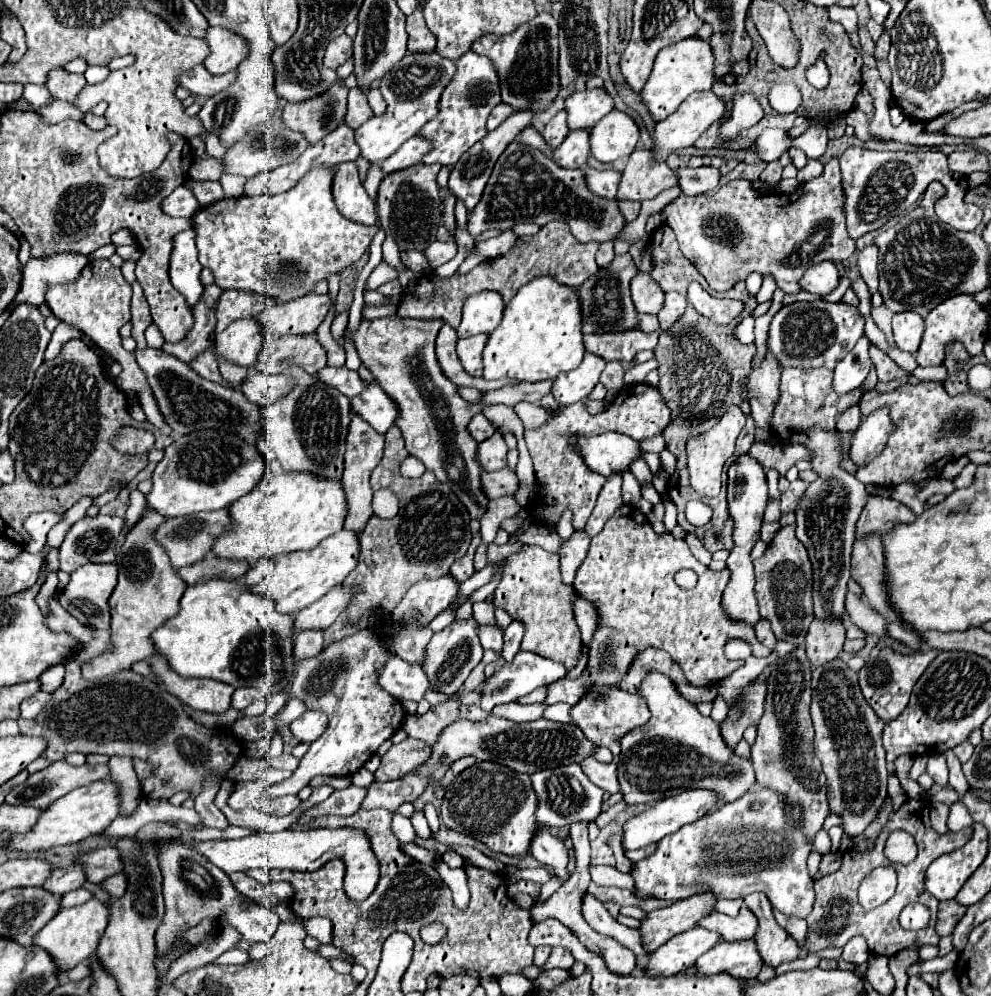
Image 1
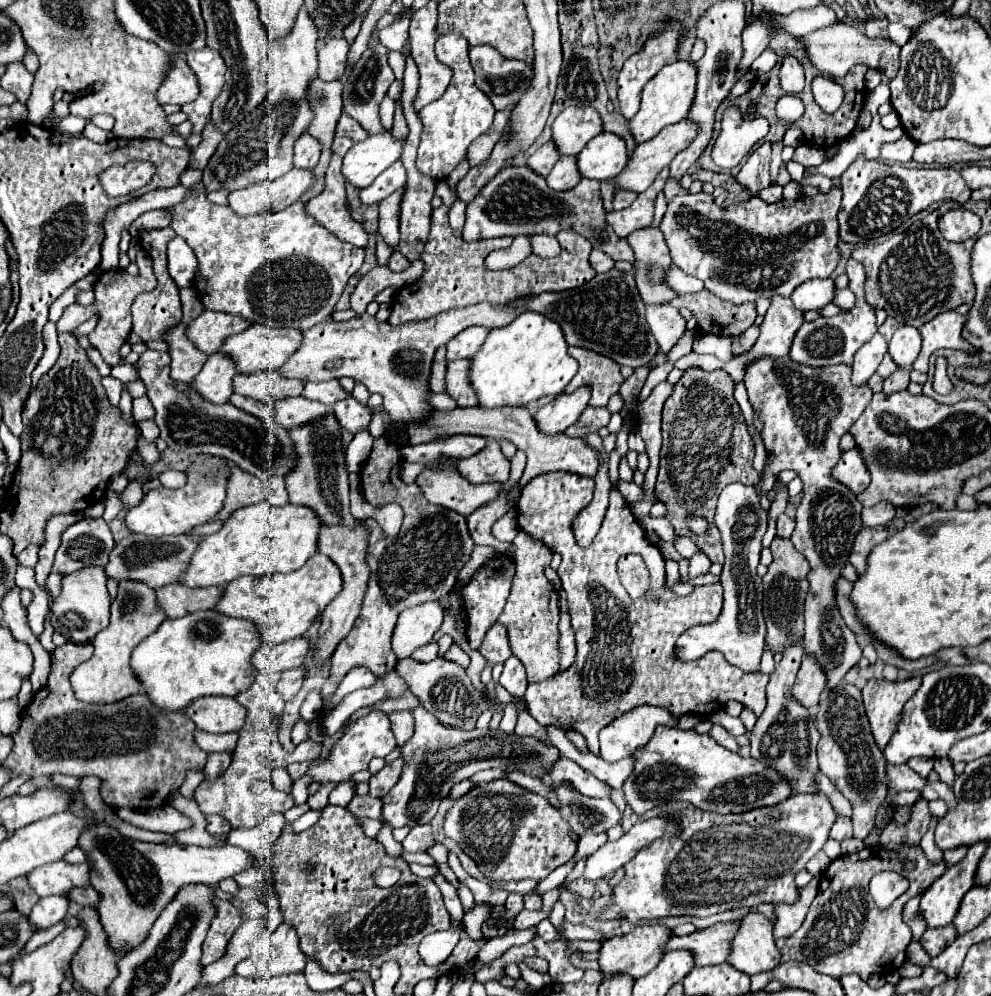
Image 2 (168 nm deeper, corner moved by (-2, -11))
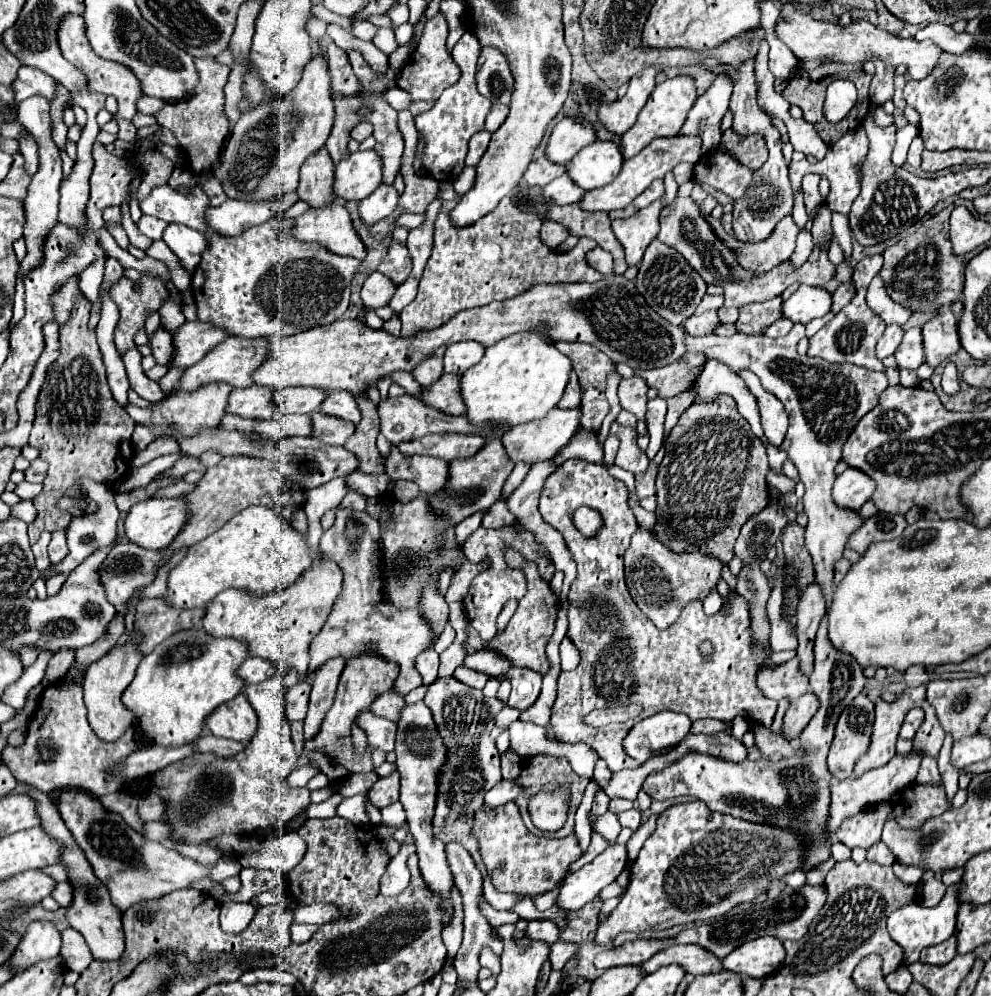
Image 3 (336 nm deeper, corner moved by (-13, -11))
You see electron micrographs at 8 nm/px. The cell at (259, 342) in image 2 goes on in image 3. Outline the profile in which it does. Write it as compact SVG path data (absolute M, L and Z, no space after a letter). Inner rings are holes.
M226 338L212 352L208 352L200 362L186 368L186 372L180 380L182 390L194 390L194 388L198 388L202 384L210 384L210 382L228 382L234 388L252 386L254 382L250 382L250 374L252 374L252 370L258 370L258 366L262 362L266 362L268 350L270 350L270 344L266 338Z

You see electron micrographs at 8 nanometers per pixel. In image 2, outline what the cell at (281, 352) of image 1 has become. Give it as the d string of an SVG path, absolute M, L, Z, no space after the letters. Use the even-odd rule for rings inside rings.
M277 372L263 374L241 374L233 378L233 392L253 398L261 404L271 404L275 400L283 400L289 396L299 396L303 390L303 382L279 378Z

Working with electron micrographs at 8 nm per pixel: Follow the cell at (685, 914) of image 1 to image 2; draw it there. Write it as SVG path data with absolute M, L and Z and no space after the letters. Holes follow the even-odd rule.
M645 924L645 926L637 926L631 934L621 936L621 938L613 938L603 942L603 948L599 952L599 970L605 976L613 976L613 974L629 974L633 980L649 974L651 968L657 966L657 962L661 960L663 952L663 944L671 938L671 930L659 924Z

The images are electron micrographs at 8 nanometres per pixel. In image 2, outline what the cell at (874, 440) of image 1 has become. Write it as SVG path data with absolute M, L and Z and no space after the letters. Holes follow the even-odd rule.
M859 450L845 452L835 464L831 476L855 494L861 494L869 486L869 474L863 466L863 458L859 458Z

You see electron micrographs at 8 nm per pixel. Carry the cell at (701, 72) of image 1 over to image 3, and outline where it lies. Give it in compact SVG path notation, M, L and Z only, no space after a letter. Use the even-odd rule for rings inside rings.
M674 76L660 82L650 94L646 106L642 108L636 124L622 136L622 154L624 158L636 156L644 146L648 146L658 136L674 136L680 132L682 122L686 122L686 114L690 106L696 102L696 80L692 76Z

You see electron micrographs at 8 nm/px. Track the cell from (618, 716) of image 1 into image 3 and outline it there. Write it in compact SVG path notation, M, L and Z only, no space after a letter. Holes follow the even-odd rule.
M662 712L640 720L624 738L624 752L636 762L646 762L654 750L676 746L690 732L690 718L678 712Z

